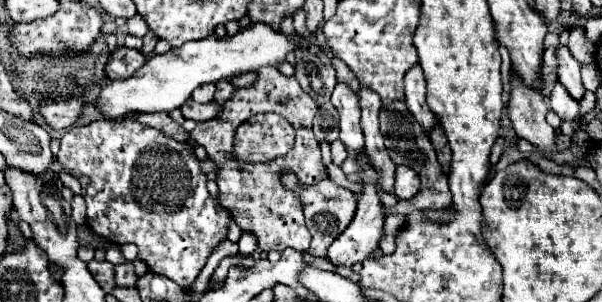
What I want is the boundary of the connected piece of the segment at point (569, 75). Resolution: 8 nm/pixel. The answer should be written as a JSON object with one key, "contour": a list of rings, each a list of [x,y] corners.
{"contour":[[[558,47],[558,81],[562,87],[566,87],[568,95],[576,101],[580,101],[586,93],[582,81],[580,81],[580,63],[570,55],[568,47]]]}

